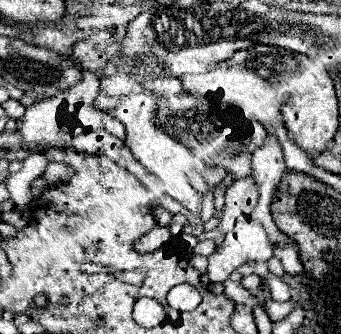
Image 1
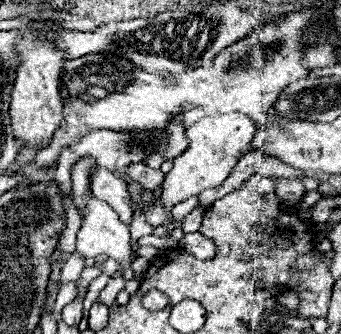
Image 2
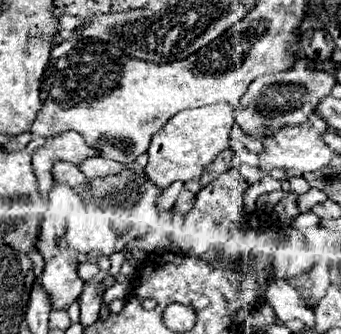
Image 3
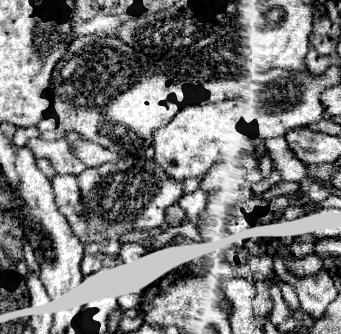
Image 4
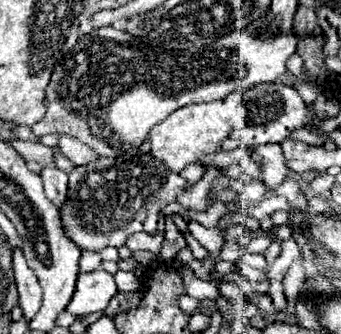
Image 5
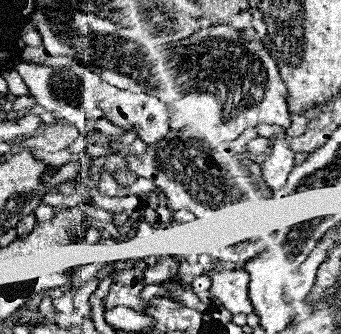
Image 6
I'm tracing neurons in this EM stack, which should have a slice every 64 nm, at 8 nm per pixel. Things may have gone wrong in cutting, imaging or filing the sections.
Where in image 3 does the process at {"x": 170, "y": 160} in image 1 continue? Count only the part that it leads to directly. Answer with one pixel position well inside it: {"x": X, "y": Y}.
{"x": 193, "y": 138}

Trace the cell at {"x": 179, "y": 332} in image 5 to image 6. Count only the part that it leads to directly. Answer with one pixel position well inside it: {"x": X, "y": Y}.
{"x": 167, "y": 313}

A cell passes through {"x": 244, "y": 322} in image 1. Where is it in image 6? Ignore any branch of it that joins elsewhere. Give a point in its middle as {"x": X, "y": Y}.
{"x": 229, "y": 289}

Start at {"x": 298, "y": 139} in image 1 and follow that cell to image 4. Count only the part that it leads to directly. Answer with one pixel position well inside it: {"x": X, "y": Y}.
{"x": 30, "y": 29}

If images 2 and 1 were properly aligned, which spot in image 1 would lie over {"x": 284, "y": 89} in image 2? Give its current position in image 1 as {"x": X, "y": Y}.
{"x": 83, "y": 67}

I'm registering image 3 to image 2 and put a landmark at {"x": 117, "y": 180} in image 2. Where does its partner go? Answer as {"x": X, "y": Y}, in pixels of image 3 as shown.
{"x": 92, "y": 180}

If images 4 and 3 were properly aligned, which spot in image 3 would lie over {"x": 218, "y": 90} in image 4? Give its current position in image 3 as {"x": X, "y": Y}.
{"x": 211, "y": 92}

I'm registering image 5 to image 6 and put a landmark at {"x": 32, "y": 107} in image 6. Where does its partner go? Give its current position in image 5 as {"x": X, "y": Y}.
{"x": 291, "y": 135}

